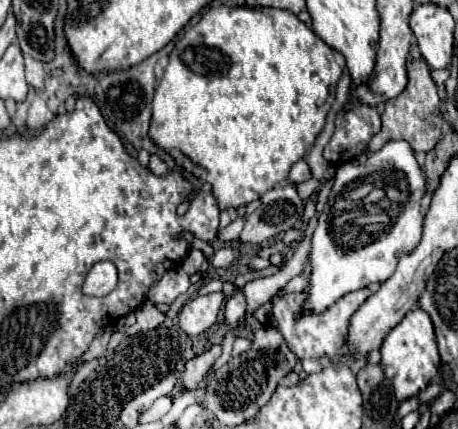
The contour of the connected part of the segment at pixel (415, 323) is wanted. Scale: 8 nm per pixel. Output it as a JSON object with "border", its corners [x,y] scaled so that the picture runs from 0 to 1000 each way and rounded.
{"border":[[[904,716],[878,744],[878,753],[865,758],[843,781],[843,790],[838,790],[834,809],[830,809],[830,823],[834,823],[838,874],[856,888],[865,930],[869,935],[886,935],[895,925],[908,925],[956,874],[956,851],[961,851],[961,823],[956,823],[952,781],[948,781],[948,762],[943,762],[939,734],[926,720]]]}

